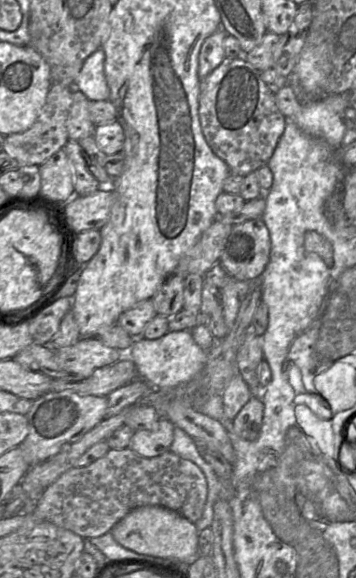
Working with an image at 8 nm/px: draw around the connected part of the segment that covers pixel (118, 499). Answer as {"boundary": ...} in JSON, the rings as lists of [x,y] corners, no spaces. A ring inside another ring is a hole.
{"boundary":[[[130,448],[111,449],[87,466],[74,466],[48,486],[35,503],[35,517],[70,530],[82,538],[102,536],[131,510],[146,506],[162,506],[196,523],[203,514],[208,485],[202,470],[192,461],[181,458],[170,450],[156,457],[143,457]]]}

